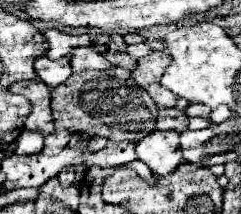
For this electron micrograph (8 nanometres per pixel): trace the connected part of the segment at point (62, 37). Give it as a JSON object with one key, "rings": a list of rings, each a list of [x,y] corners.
{"rings":[[[50,29],[44,33],[48,45],[50,45],[50,51],[52,51],[52,59],[58,59],[62,55],[68,55],[72,49],[76,47],[92,47],[92,37],[90,35],[78,35],[78,37],[72,37],[72,35],[66,35],[62,31],[56,31],[56,29]]]}

